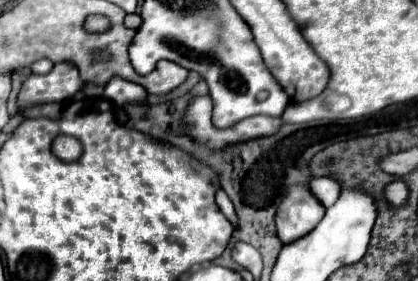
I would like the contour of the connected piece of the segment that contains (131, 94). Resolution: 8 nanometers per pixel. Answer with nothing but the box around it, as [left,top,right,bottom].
[104,77,146,107]

